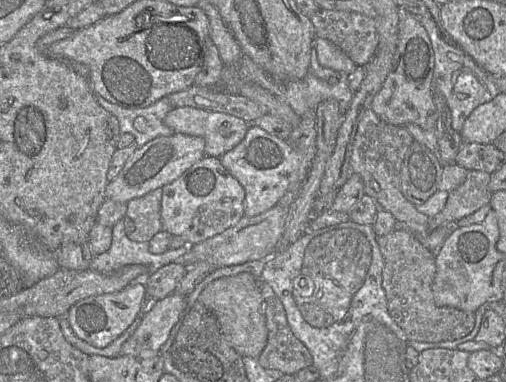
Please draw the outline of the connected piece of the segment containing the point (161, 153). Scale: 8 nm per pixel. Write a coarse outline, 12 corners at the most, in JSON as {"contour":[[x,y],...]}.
{"contour":[[173,133],[138,147],[106,187],[127,204],[205,156],[205,139]]}

